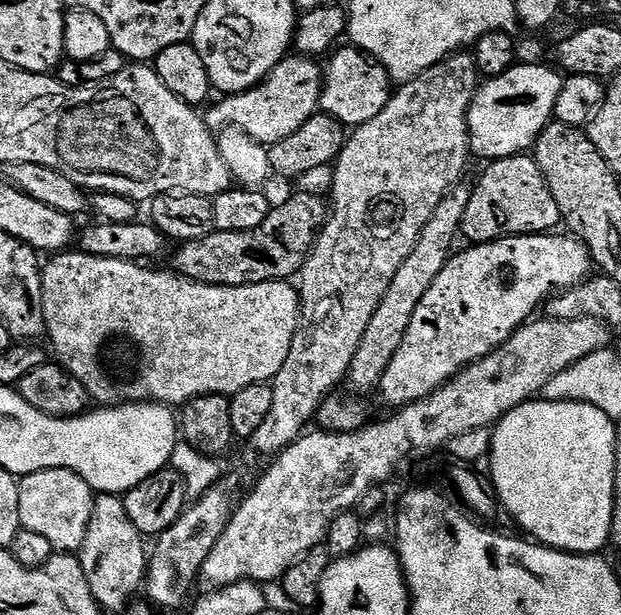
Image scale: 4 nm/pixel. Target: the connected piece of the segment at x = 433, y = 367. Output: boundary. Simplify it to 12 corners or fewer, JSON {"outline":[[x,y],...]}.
{"outline":[[573,235],[451,255],[377,391],[423,400],[591,275]]}

